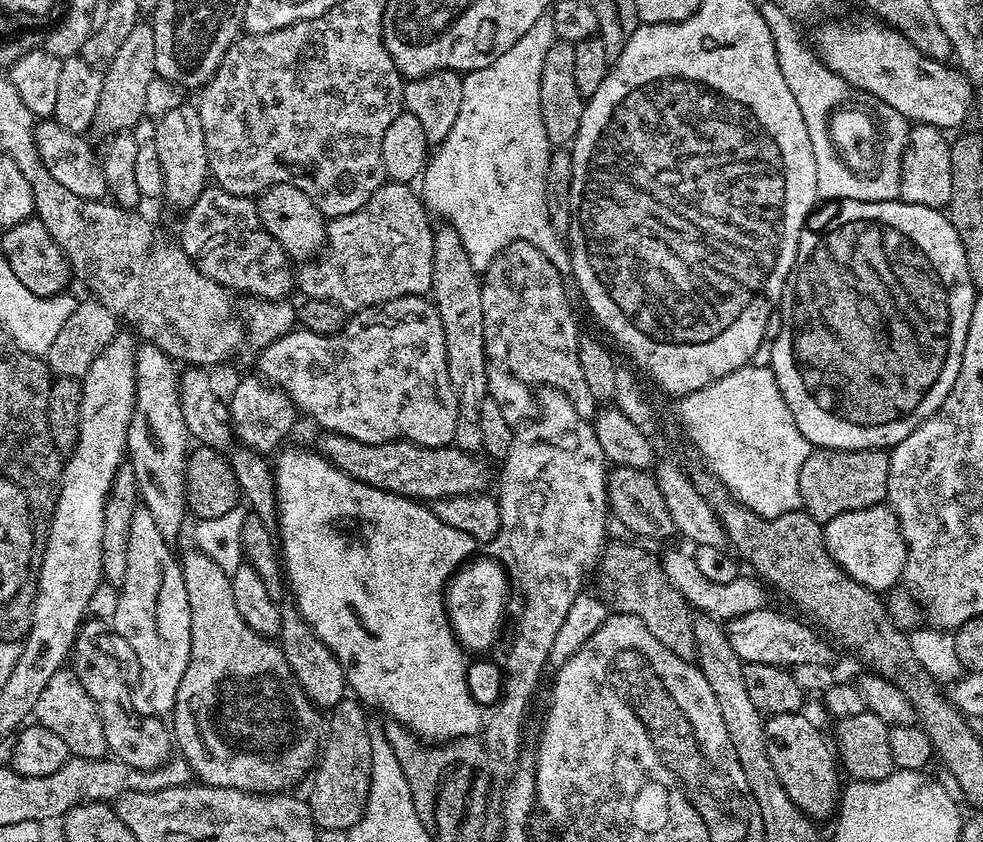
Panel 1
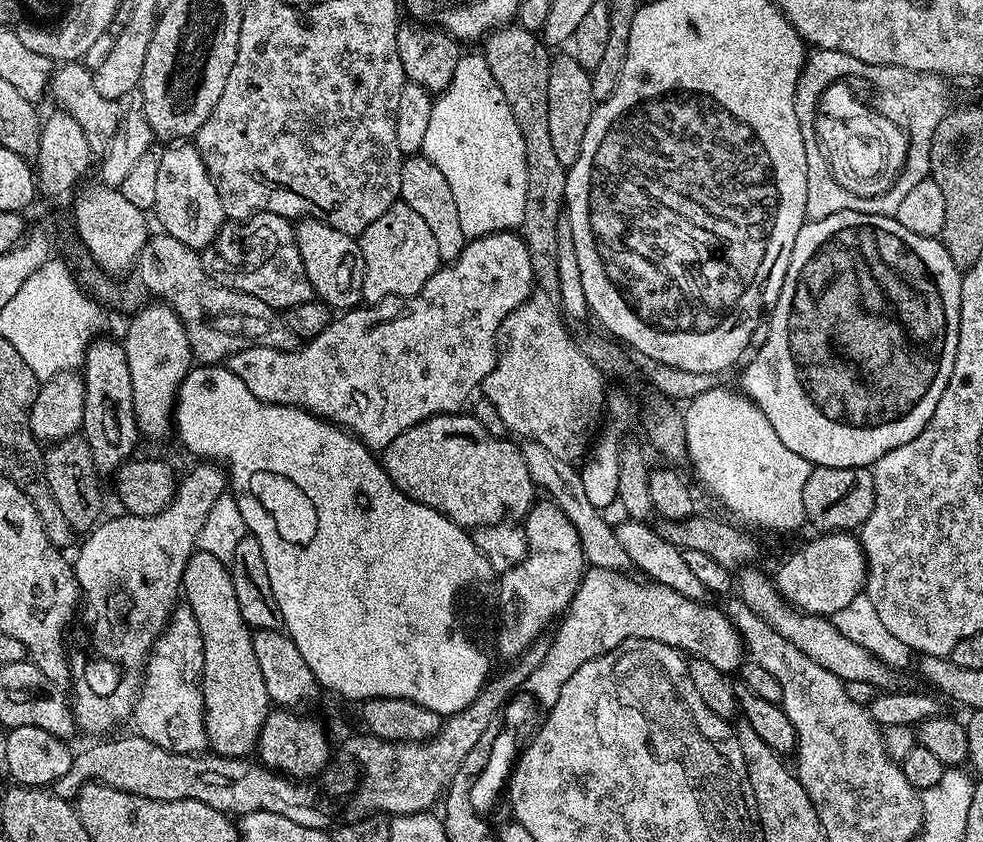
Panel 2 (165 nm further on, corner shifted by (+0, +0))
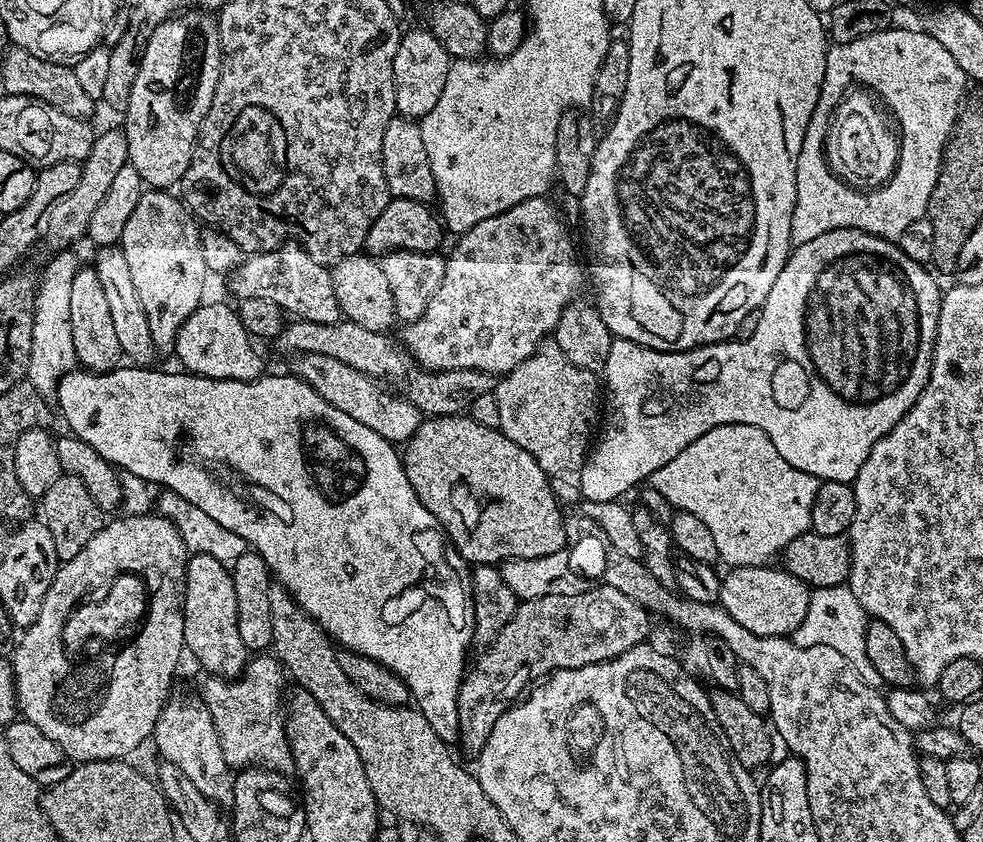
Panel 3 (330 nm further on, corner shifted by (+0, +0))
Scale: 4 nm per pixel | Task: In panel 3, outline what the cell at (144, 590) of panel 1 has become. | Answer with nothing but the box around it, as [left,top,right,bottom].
[150,695,234,806]

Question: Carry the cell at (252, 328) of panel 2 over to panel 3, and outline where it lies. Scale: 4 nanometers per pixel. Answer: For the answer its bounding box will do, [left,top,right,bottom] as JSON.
[291,352,422,446]

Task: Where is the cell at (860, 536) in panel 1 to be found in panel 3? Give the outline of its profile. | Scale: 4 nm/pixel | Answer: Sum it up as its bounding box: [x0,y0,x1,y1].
[720,566,810,637]

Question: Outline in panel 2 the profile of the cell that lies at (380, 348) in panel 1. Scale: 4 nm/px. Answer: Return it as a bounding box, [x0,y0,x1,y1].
[226,231,534,450]

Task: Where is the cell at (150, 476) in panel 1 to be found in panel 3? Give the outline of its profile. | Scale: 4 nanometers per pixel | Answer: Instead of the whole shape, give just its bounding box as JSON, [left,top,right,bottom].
[118,190,210,353]

